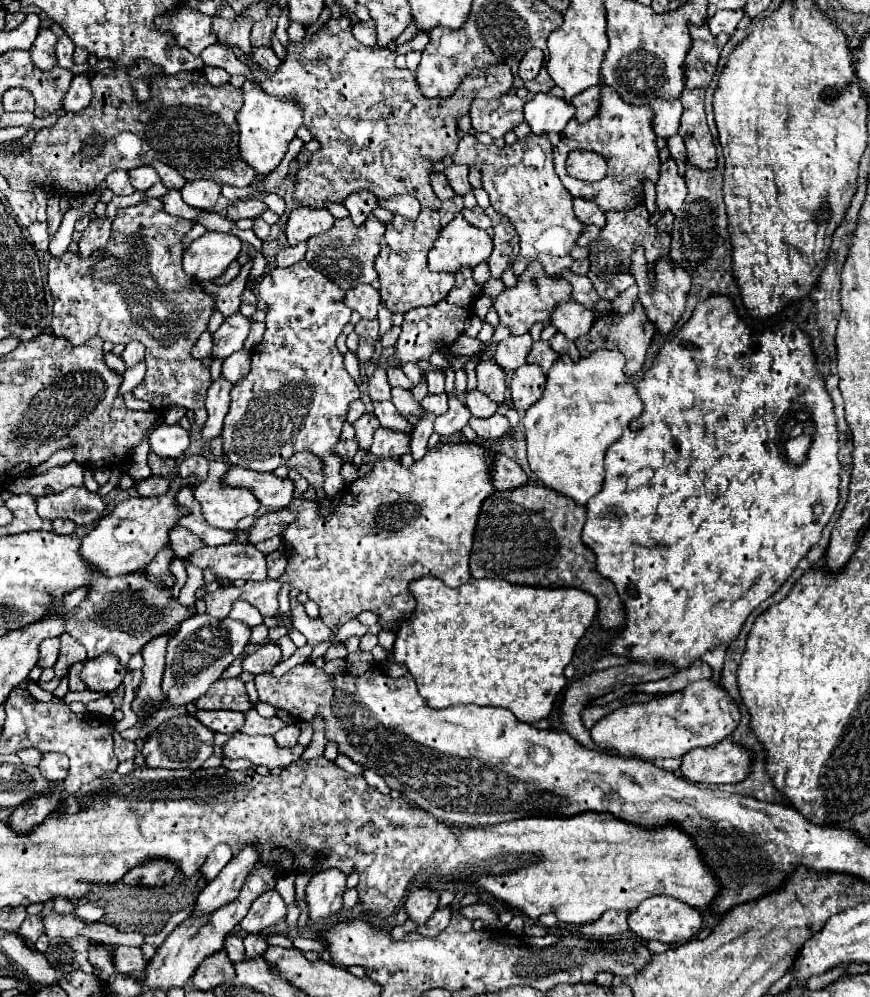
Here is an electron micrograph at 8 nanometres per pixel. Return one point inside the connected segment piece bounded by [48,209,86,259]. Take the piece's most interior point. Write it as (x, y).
(60, 243)

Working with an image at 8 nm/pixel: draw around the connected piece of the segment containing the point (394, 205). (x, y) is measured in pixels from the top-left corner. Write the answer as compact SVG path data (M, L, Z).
M402 195L402 197L394 197L394 199L388 199L388 201L380 201L380 205L396 215L402 215L406 219L416 219L422 211L420 203L408 195Z

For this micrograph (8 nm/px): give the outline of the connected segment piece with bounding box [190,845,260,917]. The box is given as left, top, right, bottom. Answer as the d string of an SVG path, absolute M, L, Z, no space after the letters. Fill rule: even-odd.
M246 845L236 857L232 857L232 861L220 871L220 875L202 889L190 917L204 917L234 901L242 889L246 875L252 871L252 865L256 865L258 857L260 851L254 845Z

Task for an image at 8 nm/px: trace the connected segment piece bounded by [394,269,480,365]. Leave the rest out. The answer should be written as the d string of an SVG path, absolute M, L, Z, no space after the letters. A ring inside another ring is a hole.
M464 269L464 273L456 275L456 283L444 301L440 301L432 307L420 307L420 309L408 311L404 315L402 333L396 343L394 359L398 359L400 365L418 363L418 361L430 359L430 355L436 353L438 349L452 345L454 339L462 335L464 323L468 321L468 317L472 313L472 297L476 297L478 293L480 293L480 287L472 279L472 269Z

